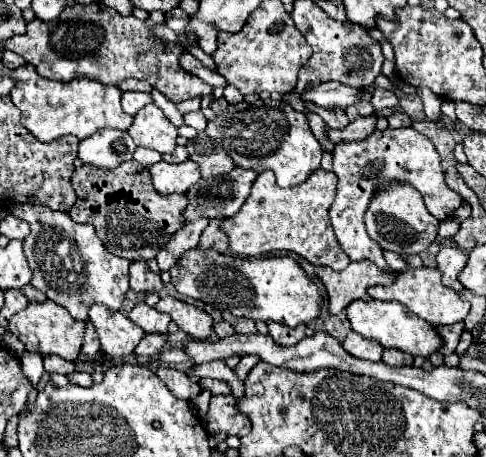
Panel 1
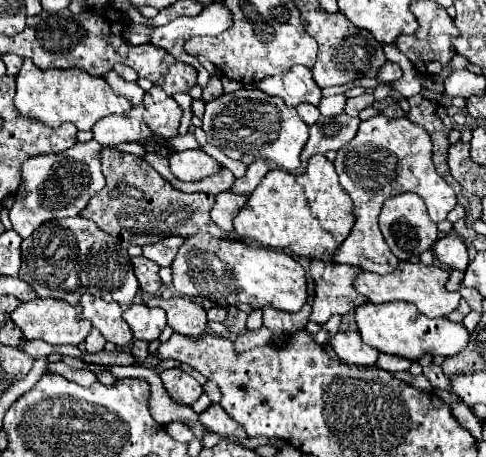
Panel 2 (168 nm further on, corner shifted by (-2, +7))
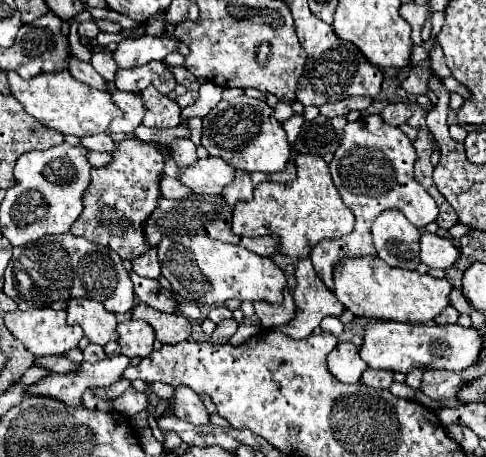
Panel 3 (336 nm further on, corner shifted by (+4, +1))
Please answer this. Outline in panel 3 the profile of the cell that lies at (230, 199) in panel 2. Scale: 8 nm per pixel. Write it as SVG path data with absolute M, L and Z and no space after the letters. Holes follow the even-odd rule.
M238 169L236 171L236 179L232 181L232 185L228 185L228 191L224 191L224 199L228 205L236 205L238 201L242 199L252 199L252 191L254 191L254 185L252 185L252 177L248 171L244 169Z

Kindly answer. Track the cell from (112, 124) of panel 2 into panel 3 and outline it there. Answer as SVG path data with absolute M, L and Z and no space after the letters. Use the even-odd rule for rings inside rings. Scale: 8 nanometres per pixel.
M114 91L112 103L116 103L120 109L124 109L124 115L110 123L110 131L112 133L132 133L142 123L142 115L144 115L142 95Z

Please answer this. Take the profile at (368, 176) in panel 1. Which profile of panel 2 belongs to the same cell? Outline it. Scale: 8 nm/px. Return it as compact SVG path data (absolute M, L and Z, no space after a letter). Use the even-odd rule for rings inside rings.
M376 115L368 121L362 121L356 137L348 141L342 149L338 149L334 165L340 177L340 185L354 203L356 217L348 239L342 243L342 249L338 249L338 253L334 255L334 263L358 265L364 271L380 275L398 269L400 261L394 257L390 247L386 247L386 241L378 229L380 207L392 195L404 191L418 193L424 199L428 215L434 223L444 221L448 211L456 207L456 195L452 187L436 173L436 165L432 161L432 139L428 131L408 121L406 117L388 119L384 115Z

